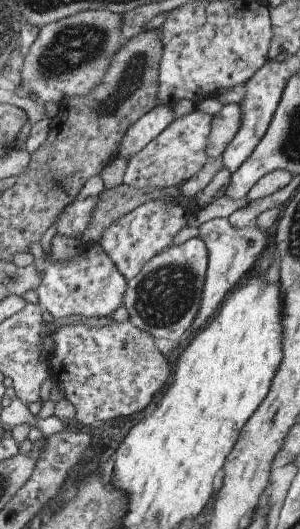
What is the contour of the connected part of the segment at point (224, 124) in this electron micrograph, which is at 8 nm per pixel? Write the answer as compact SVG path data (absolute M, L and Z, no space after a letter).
M230 103L213 115L211 132L207 138L207 154L209 159L219 158L229 142L235 138L241 128L241 106Z

